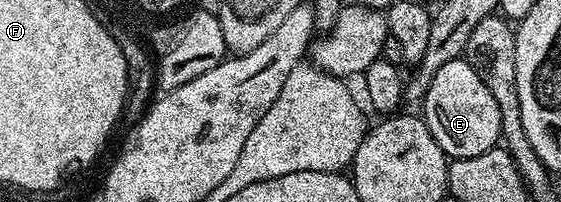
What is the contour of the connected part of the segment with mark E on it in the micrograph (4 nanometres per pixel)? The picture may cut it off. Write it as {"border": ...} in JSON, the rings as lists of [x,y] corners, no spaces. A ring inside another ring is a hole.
{"border":[[[458,59],[439,67],[431,79],[431,87],[427,87],[427,95],[423,102],[423,119],[439,147],[446,157],[456,159],[483,155],[483,151],[498,148],[501,136],[501,112],[495,104],[495,95],[487,91],[483,79],[471,67],[471,63]]]}

